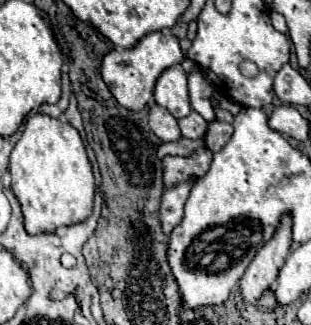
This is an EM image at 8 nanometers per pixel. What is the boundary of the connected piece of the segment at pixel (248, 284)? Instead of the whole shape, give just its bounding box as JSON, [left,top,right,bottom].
[239,217,291,305]

